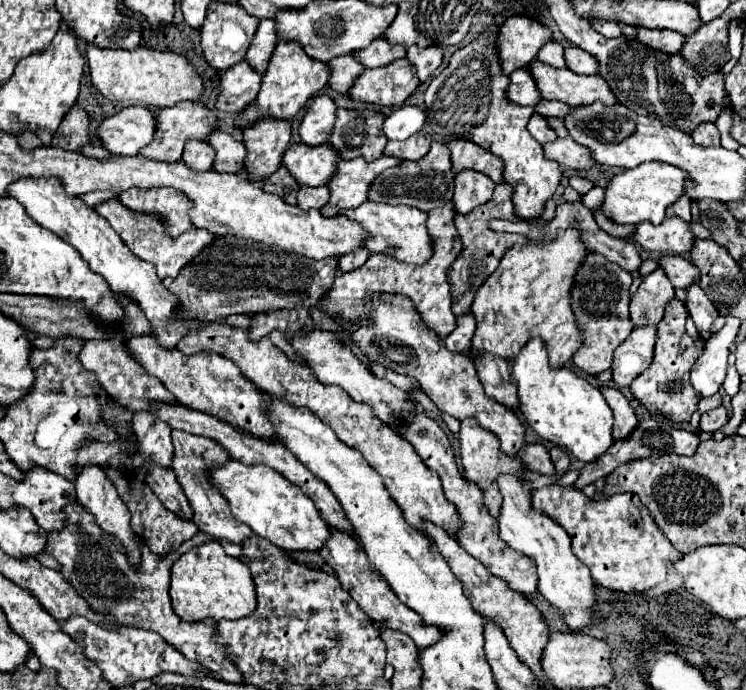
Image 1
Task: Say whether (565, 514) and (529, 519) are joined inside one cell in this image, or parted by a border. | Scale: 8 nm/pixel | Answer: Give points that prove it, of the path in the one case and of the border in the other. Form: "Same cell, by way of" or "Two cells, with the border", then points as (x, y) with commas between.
Two cells, with the border (531, 491), (532, 506), (538, 512), (544, 513), (544, 516), (557, 521), (566, 530), (571, 538), (571, 547), (574, 553)

